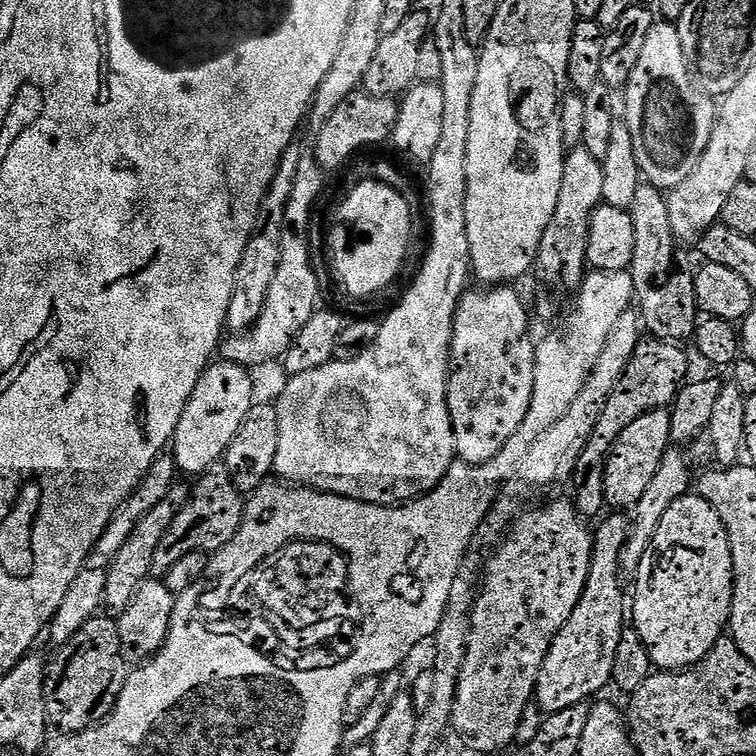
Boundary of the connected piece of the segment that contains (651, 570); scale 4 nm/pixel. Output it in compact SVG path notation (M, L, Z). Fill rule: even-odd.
M689 494L683 496L678 502L674 502L674 506L670 506L670 510L666 510L666 514L662 514L662 522L658 522L658 530L638 566L634 583L636 583L636 589L633 592L631 589L630 592L630 624L646 648L646 653L651 660L651 667L666 672L678 672L686 668L693 668L699 660L706 658L706 654L710 654L710 650L714 650L716 643L725 635L732 618L732 551L726 534L726 526L722 526L716 508L710 506L710 502L703 500L699 494Z

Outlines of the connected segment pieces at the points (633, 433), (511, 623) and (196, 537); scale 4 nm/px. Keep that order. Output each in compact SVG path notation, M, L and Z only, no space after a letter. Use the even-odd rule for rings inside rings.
M655 408L640 418L634 418L634 422L630 422L630 426L618 434L618 442L614 442L612 452L608 455L604 479L605 505L612 510L635 509L642 494L646 494L650 487L654 474L658 474L662 458L672 443L672 412L668 408Z
M549 499L547 502L525 511L511 525L510 531L503 537L502 543L504 545L489 560L487 557L486 567L482 572L482 583L479 585L476 594L476 605L472 611L472 621L470 622L466 662L462 662L462 670L458 678L458 694L454 698L454 714L452 715L451 727L454 736L456 732L457 738L472 752L500 752L508 743L512 744L515 741L519 723L522 722L523 711L533 703L536 695L536 683L538 682L538 674L542 670L542 662L546 662L546 654L550 650L554 638L560 633L562 626L566 626L570 614L574 614L574 606L578 606L578 602L582 598L582 590L586 588L586 578L590 572L590 558L592 557L593 533L590 528L584 525L587 524L585 517L576 511L575 503L571 499L551 500Z
M209 470L203 473L191 485L186 506L182 506L178 518L174 518L174 526L166 530L166 538L162 538L158 551L154 553L153 573L164 574L160 572L174 567L179 560L184 560L195 552L215 554L238 534L244 517L245 497L236 489L226 470L216 471Z

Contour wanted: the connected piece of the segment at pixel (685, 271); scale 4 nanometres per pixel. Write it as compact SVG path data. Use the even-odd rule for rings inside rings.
M640 183L630 211L636 243L630 271L643 327L647 335L649 332L660 340L691 341L698 323L696 272L688 265L688 256L680 249L683 247L678 243L674 230L670 230L665 193L650 183Z

